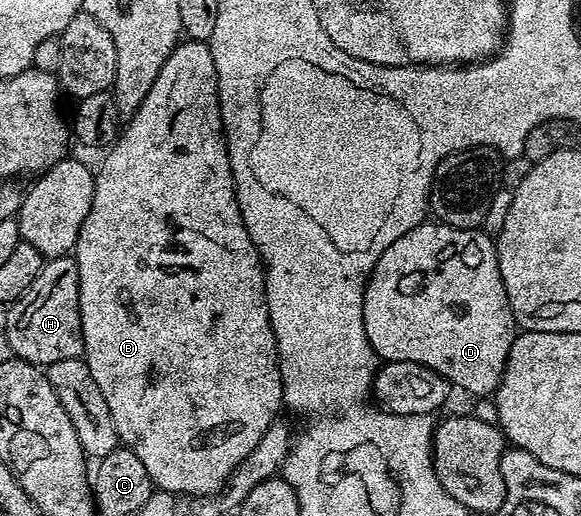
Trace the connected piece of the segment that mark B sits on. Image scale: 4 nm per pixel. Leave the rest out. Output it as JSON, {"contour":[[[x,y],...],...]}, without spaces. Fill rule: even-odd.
{"contour":[[[202,41],[179,42],[178,46],[174,48],[174,51],[168,57],[168,61],[164,61],[164,69],[160,69],[159,75],[156,76],[156,83],[152,85],[152,89],[148,89],[148,97],[144,97],[140,109],[136,109],[136,113],[129,116],[127,123],[130,124],[127,127],[125,124],[121,128],[118,138],[110,144],[108,150],[103,154],[107,154],[102,159],[102,163],[106,167],[97,168],[94,176],[92,205],[88,211],[88,217],[84,217],[84,225],[80,225],[78,243],[72,252],[73,262],[78,269],[78,296],[80,297],[84,358],[88,369],[92,373],[92,378],[96,381],[96,385],[100,385],[100,393],[104,393],[104,401],[108,401],[108,409],[112,413],[112,421],[116,421],[119,440],[125,446],[129,447],[130,450],[134,451],[136,457],[140,457],[140,461],[144,461],[144,469],[148,469],[148,477],[154,483],[155,488],[159,491],[171,491],[174,495],[188,495],[191,497],[196,495],[215,496],[225,487],[226,480],[230,478],[231,473],[234,472],[236,467],[244,461],[244,457],[248,457],[248,453],[252,453],[252,449],[256,449],[260,437],[264,437],[266,430],[279,418],[278,410],[283,410],[284,404],[282,401],[282,374],[278,368],[278,342],[274,340],[274,330],[270,324],[270,314],[268,313],[268,305],[266,304],[264,264],[262,258],[258,255],[257,249],[254,248],[253,241],[248,237],[248,229],[244,225],[244,217],[242,216],[242,210],[236,197],[230,155],[226,151],[226,136],[222,133],[222,110],[218,104],[216,65],[214,64],[214,58],[209,46]]]}

